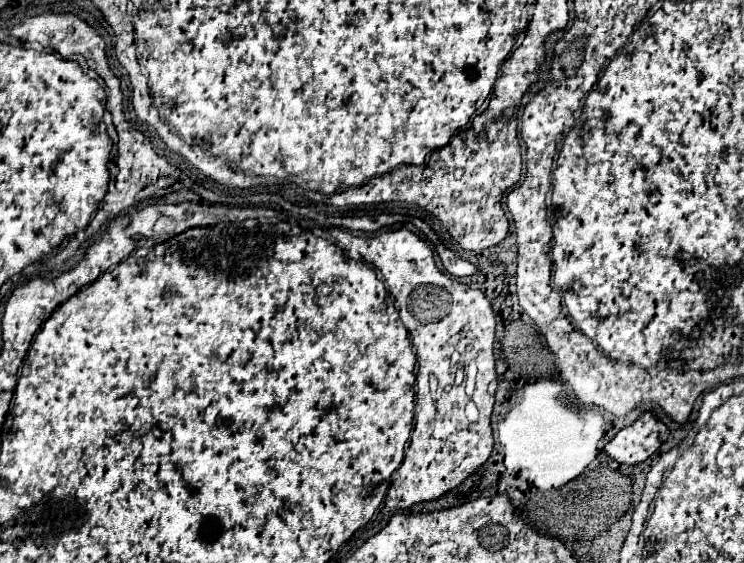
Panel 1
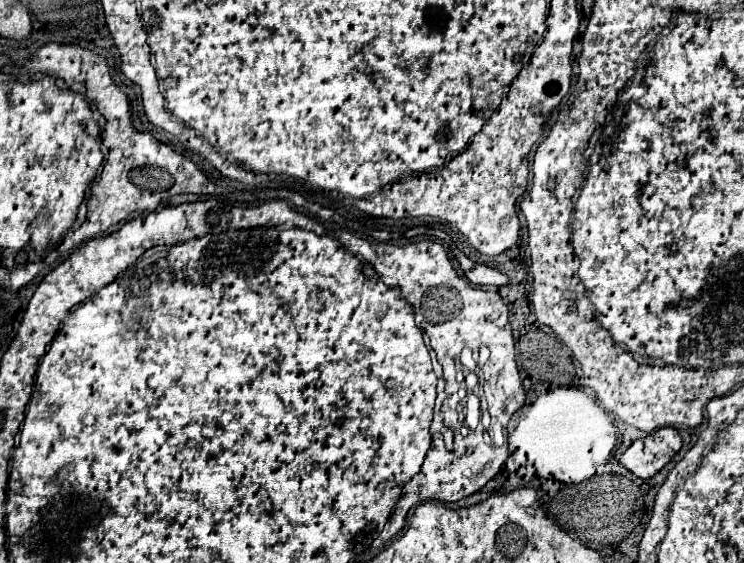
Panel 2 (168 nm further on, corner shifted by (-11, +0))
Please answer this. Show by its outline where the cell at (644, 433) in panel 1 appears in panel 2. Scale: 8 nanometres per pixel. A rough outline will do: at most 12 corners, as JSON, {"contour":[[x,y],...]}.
{"contour":[[663,427],[633,441],[619,461],[637,477],[661,471],[679,449]]}

